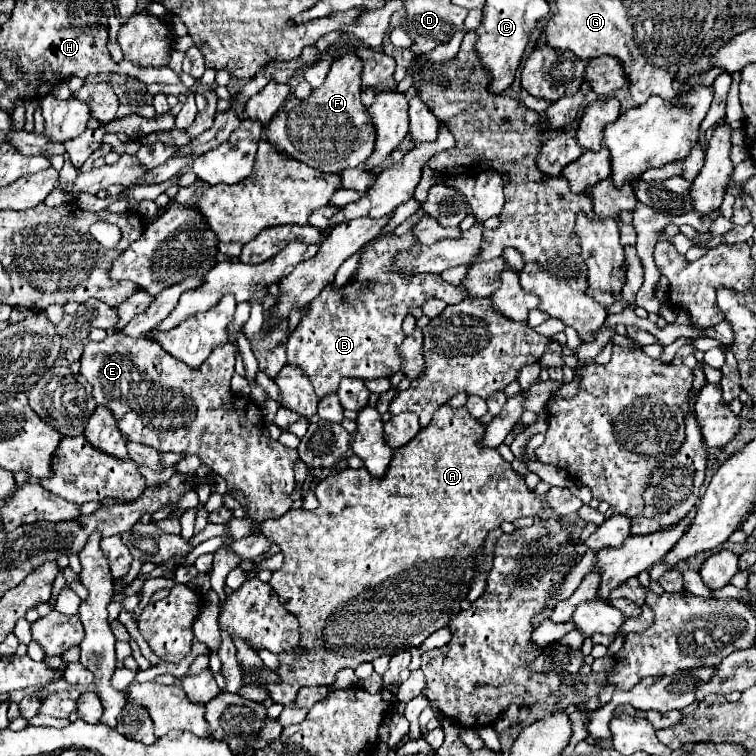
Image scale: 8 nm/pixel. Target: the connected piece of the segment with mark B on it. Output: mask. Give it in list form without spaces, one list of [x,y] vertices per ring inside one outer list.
[[[406,231],[400,237],[388,233],[380,241],[370,241],[358,263],[356,279],[340,289],[334,289],[332,285],[322,289],[318,299],[308,305],[310,309],[298,327],[290,333],[288,363],[300,367],[310,377],[318,397],[336,393],[344,377],[366,381],[390,377],[400,371],[402,361],[398,347],[406,337],[402,331],[402,319],[408,315],[410,307],[422,307],[430,297],[438,297],[448,305],[466,299],[466,293],[460,287],[442,281],[440,275],[408,277],[388,271],[394,255],[412,245],[418,245],[412,231]]]

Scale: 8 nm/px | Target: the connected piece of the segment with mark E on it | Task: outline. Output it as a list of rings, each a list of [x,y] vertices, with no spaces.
[[[114,333],[100,343],[88,343],[88,349],[80,359],[80,373],[92,385],[96,403],[108,407],[110,413],[114,413],[122,435],[126,435],[130,441],[150,445],[160,453],[172,451],[182,455],[198,455],[208,469],[224,477],[228,491],[244,493],[246,515],[262,523],[268,519],[278,519],[290,509],[290,493],[296,487],[294,463],[298,459],[298,453],[296,449],[288,449],[264,435],[262,413],[256,403],[252,403],[248,397],[238,397],[238,401],[234,401],[234,395],[230,391],[234,361],[236,347],[232,343],[226,343],[222,347],[216,347],[202,367],[192,369],[168,355],[156,341]]]

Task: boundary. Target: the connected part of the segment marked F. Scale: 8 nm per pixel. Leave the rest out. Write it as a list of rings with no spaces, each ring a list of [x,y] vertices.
[[[352,53],[334,61],[326,83],[314,89],[306,101],[290,97],[282,105],[282,111],[264,129],[266,141],[276,145],[282,155],[326,173],[340,173],[346,167],[364,163],[374,151],[376,137],[360,101],[360,73],[362,61]]]

